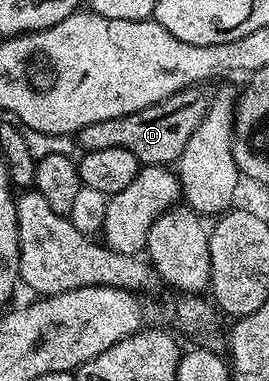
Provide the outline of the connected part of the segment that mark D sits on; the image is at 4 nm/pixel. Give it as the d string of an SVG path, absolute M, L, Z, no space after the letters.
M192 86L150 108L142 108L133 114L110 120L98 120L98 124L86 124L86 128L78 132L81 151L126 148L126 152L134 152L136 159L143 165L171 167L180 161L190 136L194 136L198 124L202 124L206 116L210 98L202 91L200 86Z

